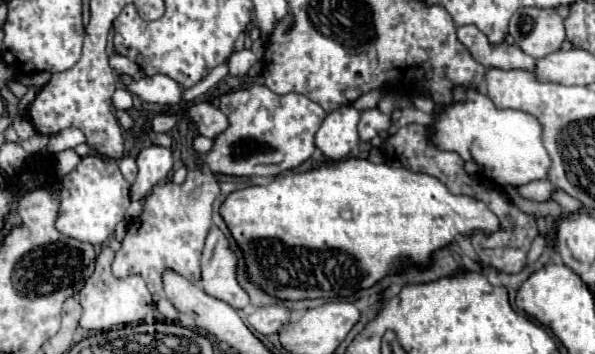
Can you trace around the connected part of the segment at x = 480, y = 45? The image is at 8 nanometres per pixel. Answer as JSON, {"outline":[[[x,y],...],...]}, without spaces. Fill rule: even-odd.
{"outline":[[[464,25],[458,27],[458,39],[470,49],[474,59],[484,63],[486,67],[496,67],[496,69],[524,69],[524,71],[534,71],[536,69],[536,59],[526,55],[518,45],[496,45],[492,47],[474,25]]]}

